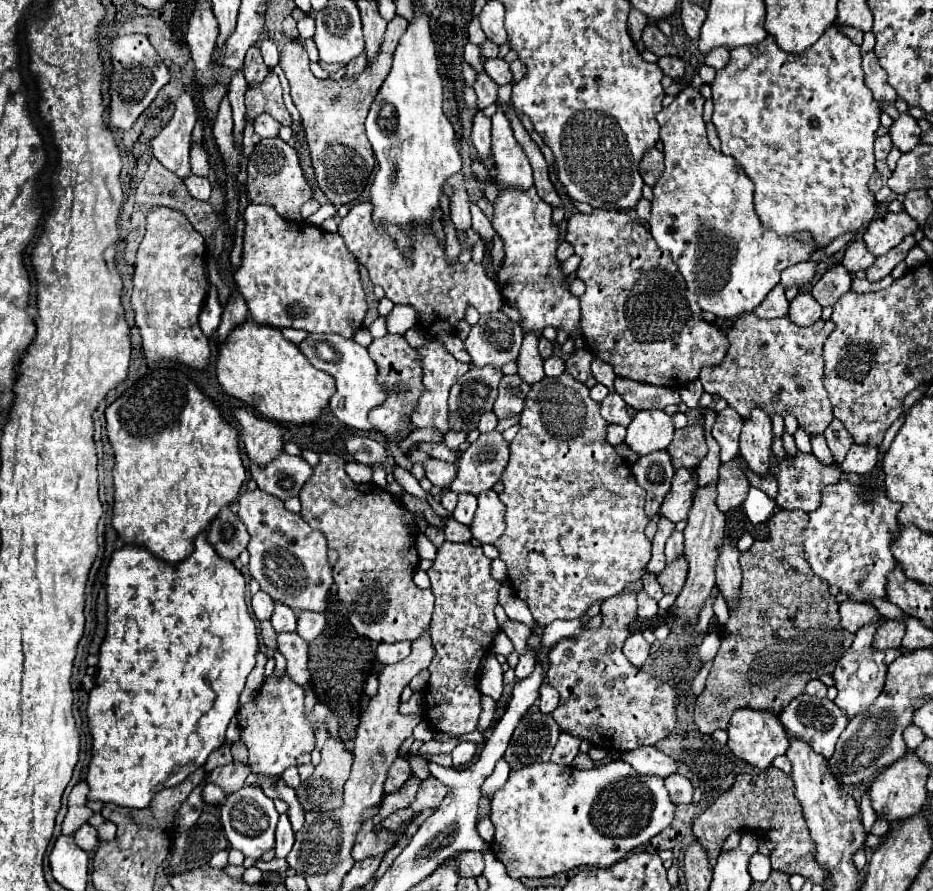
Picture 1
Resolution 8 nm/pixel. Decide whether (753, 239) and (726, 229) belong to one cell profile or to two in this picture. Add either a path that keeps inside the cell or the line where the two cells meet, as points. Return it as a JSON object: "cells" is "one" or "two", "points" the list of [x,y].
{"cells":"one","points":[[741,231]]}

